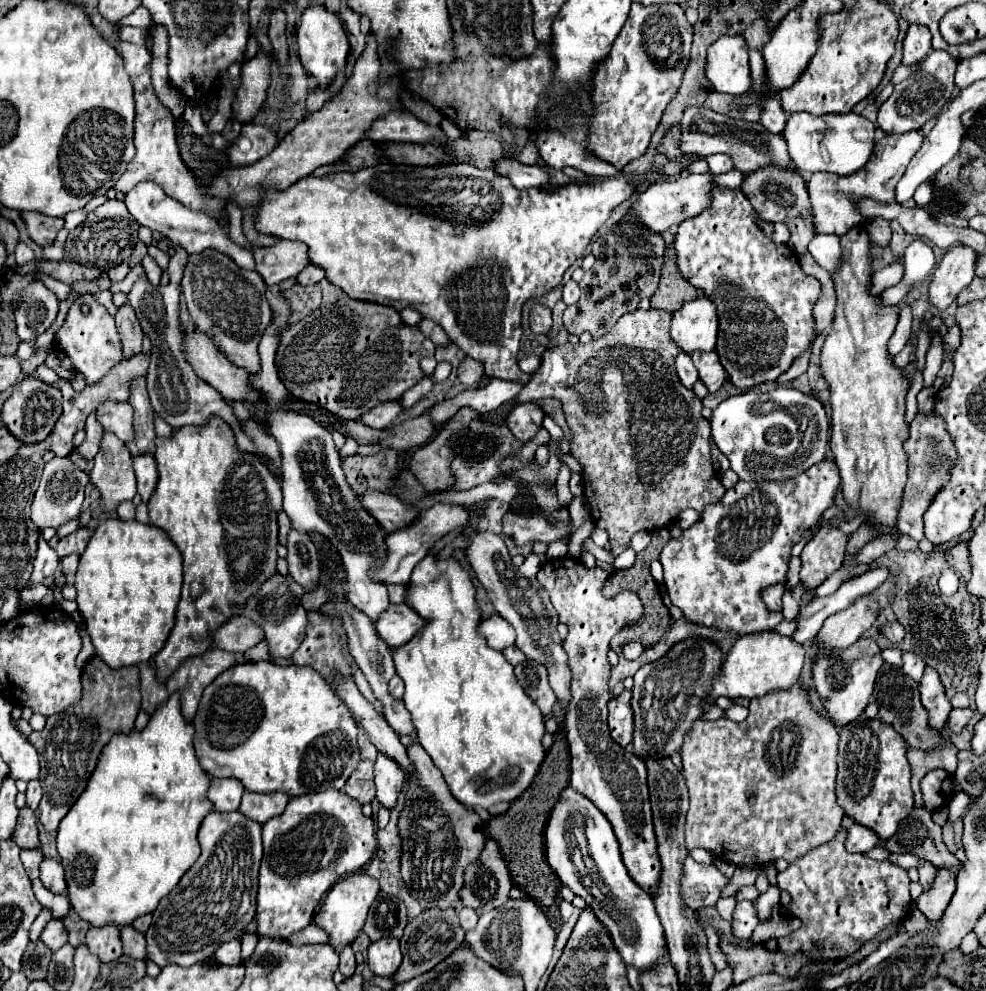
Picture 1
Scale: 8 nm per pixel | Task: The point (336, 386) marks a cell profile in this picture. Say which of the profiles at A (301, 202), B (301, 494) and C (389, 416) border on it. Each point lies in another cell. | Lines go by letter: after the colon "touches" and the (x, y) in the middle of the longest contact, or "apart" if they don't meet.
A: touches (360, 299)
B: touches (277, 344)
C: touches (377, 405)

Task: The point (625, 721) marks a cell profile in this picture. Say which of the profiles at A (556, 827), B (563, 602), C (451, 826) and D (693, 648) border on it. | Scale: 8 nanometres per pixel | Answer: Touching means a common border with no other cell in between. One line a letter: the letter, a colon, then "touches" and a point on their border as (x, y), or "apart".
A: apart
B: touches (609, 728)
C: apart
D: touches (633, 716)

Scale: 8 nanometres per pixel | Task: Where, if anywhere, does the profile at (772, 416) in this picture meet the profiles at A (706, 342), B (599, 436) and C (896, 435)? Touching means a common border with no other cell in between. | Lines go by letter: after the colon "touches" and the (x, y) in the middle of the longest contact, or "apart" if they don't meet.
A: apart
B: touches (710, 428)
C: touches (830, 432)

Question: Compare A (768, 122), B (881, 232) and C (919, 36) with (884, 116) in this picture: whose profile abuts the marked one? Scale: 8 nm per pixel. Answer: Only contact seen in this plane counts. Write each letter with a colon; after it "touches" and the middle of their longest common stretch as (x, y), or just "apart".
A: apart
B: apart
C: touches (925, 57)

